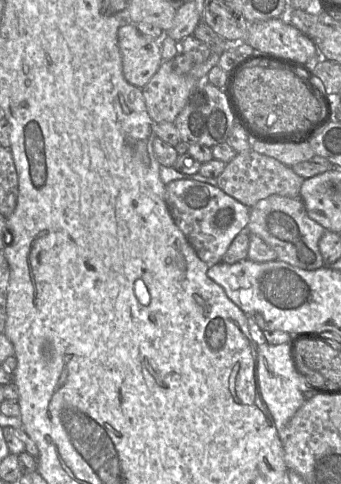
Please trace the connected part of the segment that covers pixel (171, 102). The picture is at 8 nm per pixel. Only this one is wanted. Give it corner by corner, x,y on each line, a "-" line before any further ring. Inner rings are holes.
162,61
157,72
142,88
147,112
155,123
172,122
186,105
198,79
177,74
171,61

